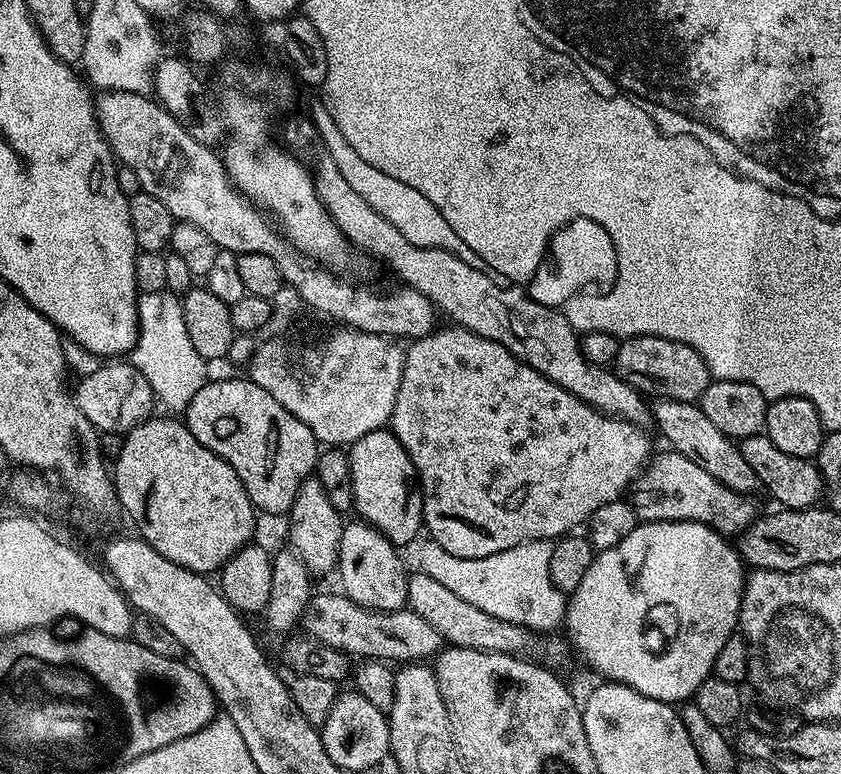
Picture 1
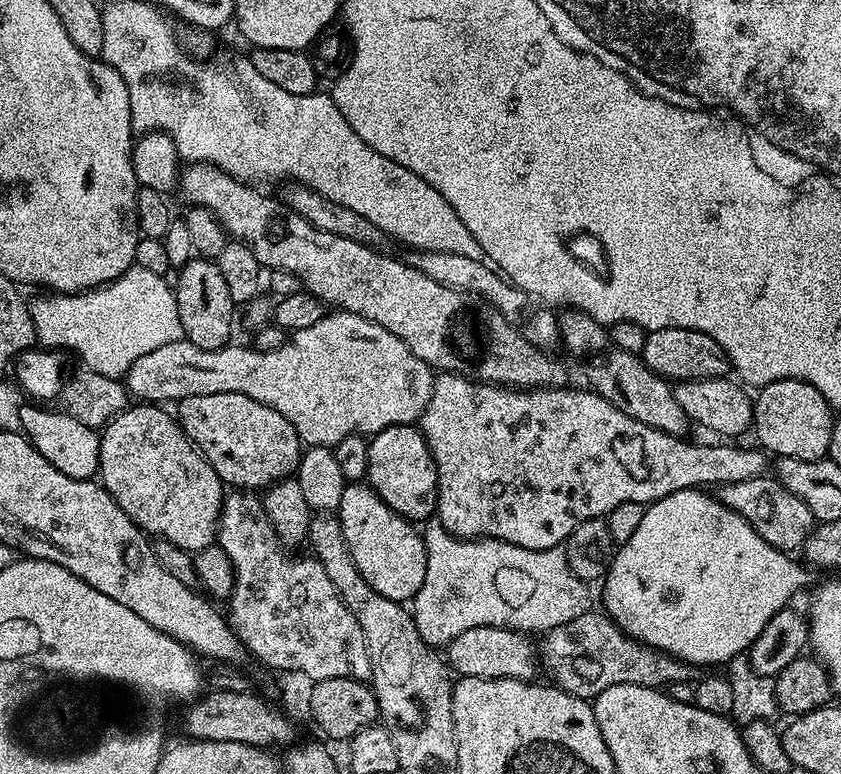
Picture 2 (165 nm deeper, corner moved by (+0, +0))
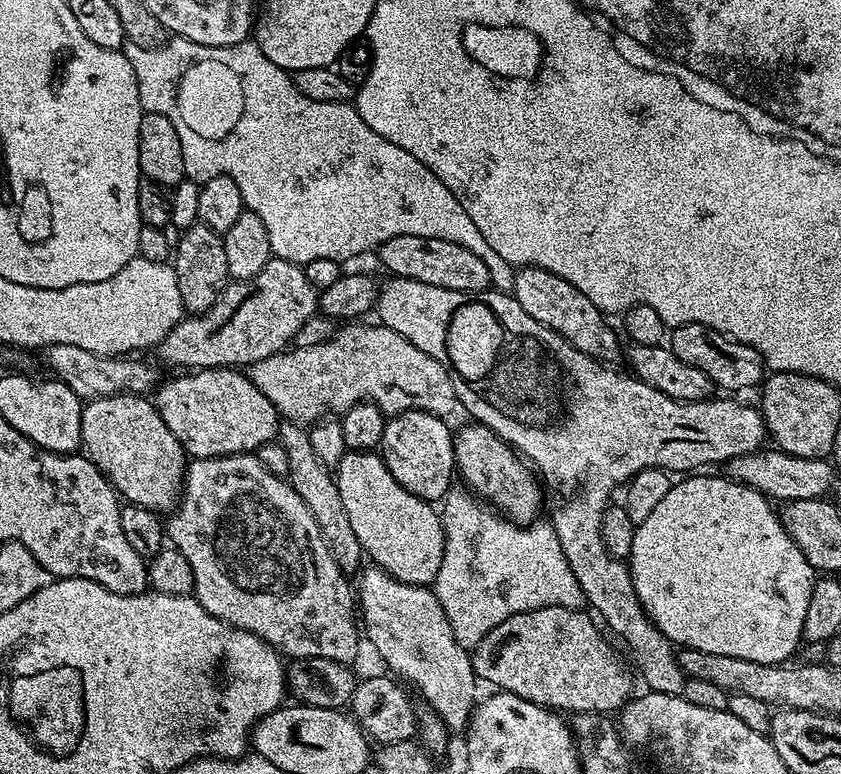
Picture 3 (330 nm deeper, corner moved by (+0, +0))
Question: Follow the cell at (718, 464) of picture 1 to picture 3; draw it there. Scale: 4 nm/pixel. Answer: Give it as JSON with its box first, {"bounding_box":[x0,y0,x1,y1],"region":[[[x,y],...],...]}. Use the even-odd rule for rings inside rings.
{"bounding_box":[511,266,621,365],"region":[[[524,266],[517,271],[511,295],[515,296],[518,306],[522,306],[522,310],[526,310],[530,318],[534,318],[534,322],[542,322],[542,326],[554,330],[562,338],[566,338],[570,346],[582,350],[582,354],[590,354],[590,358],[611,365],[617,363],[619,356],[621,359],[621,337],[618,332],[616,337],[615,330],[608,325],[609,317],[600,312],[598,306],[594,306],[594,302],[590,302],[590,298],[582,294],[582,290],[574,290],[574,286],[566,282],[566,278],[550,270]]]}

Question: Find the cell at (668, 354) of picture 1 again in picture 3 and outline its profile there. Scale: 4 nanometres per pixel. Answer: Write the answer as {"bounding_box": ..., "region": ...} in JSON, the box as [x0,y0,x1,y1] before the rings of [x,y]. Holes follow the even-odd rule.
{"bounding_box":[670,324,766,394],"region":[[[683,324],[671,329],[670,347],[672,353],[686,366],[695,366],[710,378],[717,389],[725,388],[725,393],[740,394],[743,388],[752,388],[765,379],[766,369],[762,354],[750,346],[746,346],[737,340],[729,340],[728,337],[718,334],[713,328],[707,328],[701,324]]]}

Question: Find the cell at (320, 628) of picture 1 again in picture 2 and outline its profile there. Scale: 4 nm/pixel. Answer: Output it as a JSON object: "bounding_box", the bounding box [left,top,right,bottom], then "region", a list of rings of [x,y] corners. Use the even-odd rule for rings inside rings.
{"bounding_box":[446,626,538,681],"region":[[[474,626],[474,630],[462,630],[458,638],[454,638],[446,646],[446,663],[453,673],[470,678],[510,678],[511,680],[535,681],[536,668],[538,672],[538,648],[531,644],[525,633],[517,632],[514,628],[495,628],[494,626]]]}

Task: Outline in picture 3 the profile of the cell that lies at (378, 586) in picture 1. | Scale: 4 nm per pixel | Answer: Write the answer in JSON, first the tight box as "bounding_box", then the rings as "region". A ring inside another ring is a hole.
{"bounding_box":[334,451,444,585],"region":[[[345,451],[334,475],[338,494],[342,494],[342,506],[346,506],[350,527],[363,546],[365,557],[375,567],[398,578],[398,582],[435,585],[438,570],[442,570],[444,553],[444,531],[439,511],[429,501],[398,486],[394,474],[386,470],[383,456],[375,451]]]}

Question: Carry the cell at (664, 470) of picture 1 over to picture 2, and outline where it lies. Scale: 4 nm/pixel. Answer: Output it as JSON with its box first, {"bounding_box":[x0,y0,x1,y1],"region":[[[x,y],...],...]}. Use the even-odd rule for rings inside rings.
{"bounding_box":[718,475,814,554],"region":[[[771,475],[746,478],[746,482],[721,484],[718,498],[730,510],[734,510],[734,514],[746,518],[746,522],[754,526],[756,533],[780,552],[792,554],[795,553],[795,548],[796,551],[803,549],[806,538],[812,533],[814,521],[810,506],[806,506],[802,498],[790,494],[790,490],[786,490],[786,486],[782,486],[779,480]]]}

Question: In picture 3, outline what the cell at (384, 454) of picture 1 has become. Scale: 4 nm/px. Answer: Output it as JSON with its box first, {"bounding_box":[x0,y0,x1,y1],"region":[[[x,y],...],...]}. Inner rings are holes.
{"bounding_box":[378,410,457,502],"region":[[[422,410],[400,412],[384,421],[378,452],[386,462],[386,470],[394,474],[398,486],[429,502],[443,501],[453,487],[452,476],[454,480],[457,475],[454,432],[451,427],[448,429],[448,423],[445,417]]]}

